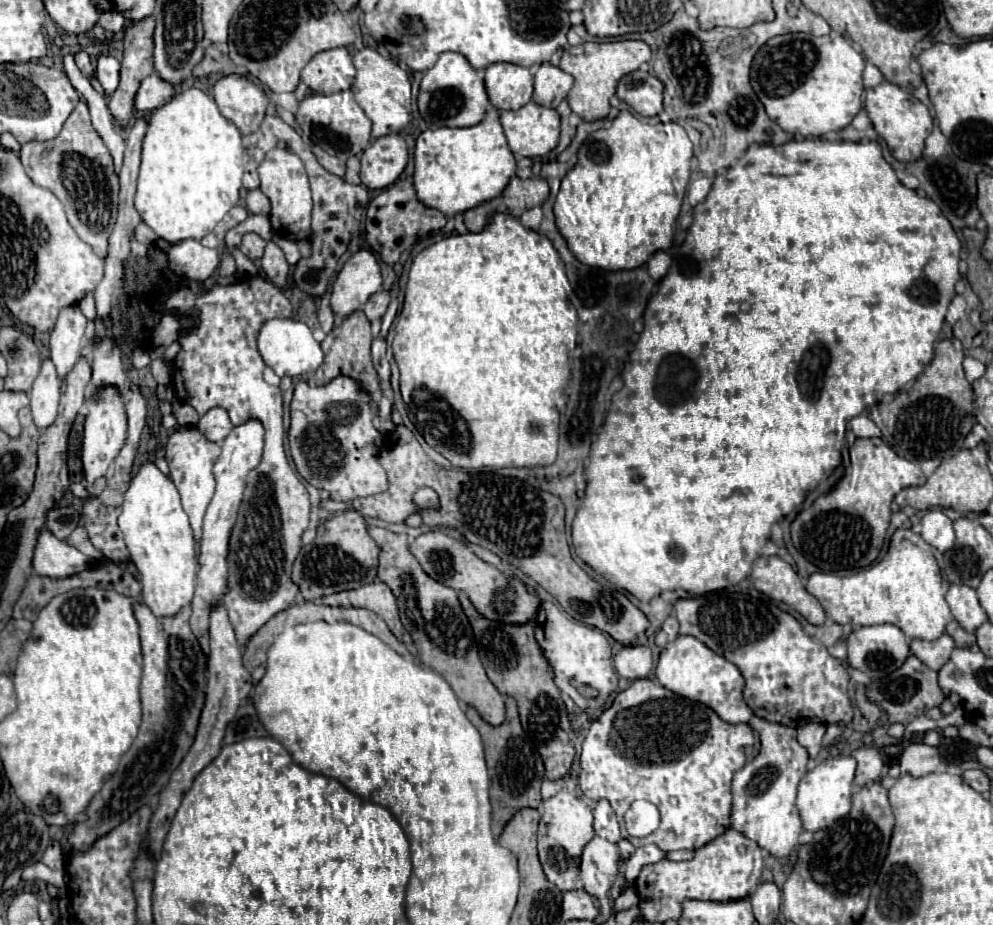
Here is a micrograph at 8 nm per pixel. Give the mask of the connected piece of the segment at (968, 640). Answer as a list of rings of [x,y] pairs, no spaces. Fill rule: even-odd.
[[[951,621],[951,623],[947,625],[945,633],[947,633],[947,635],[951,635],[951,637],[955,639],[957,647],[971,647],[971,645],[975,643],[975,633],[965,631],[957,621]]]

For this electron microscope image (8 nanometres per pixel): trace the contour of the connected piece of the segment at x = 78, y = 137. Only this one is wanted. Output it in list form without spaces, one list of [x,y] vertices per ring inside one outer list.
[[[79,101],[55,139],[43,143],[25,143],[21,147],[21,165],[25,167],[25,173],[31,177],[33,183],[53,191],[53,195],[63,203],[67,219],[81,241],[91,245],[97,257],[105,259],[105,253],[109,249],[109,233],[113,231],[117,219],[119,177],[115,173],[113,157],[107,145],[91,127],[87,103]]]

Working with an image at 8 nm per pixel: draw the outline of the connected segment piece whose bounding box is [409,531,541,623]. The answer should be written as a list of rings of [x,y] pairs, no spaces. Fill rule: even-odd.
[[[427,531],[419,535],[409,551],[419,559],[423,571],[435,581],[453,587],[457,591],[465,591],[473,603],[473,607],[487,619],[501,623],[527,623],[535,617],[539,607],[539,595],[529,593],[523,583],[513,577],[507,577],[497,567],[481,561],[473,551],[469,551],[459,539],[443,533],[443,531]]]

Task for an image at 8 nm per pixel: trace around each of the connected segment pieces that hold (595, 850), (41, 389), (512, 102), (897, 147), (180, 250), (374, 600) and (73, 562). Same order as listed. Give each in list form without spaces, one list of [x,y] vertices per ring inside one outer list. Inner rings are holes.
[[[593,837],[581,855],[581,881],[585,891],[603,901],[619,875],[619,849],[601,837]]]
[[[43,361],[41,373],[33,383],[33,389],[29,393],[31,399],[31,411],[33,411],[33,423],[39,429],[47,429],[53,425],[57,417],[59,407],[59,395],[61,395],[61,381],[57,379],[55,367],[51,361]]]
[[[493,63],[485,69],[485,89],[497,109],[519,109],[533,97],[533,75],[527,67]]]
[[[883,81],[881,85],[867,89],[865,111],[871,117],[875,131],[885,139],[897,161],[917,161],[923,155],[925,139],[933,129],[933,117],[927,105],[917,101],[911,93],[903,91],[899,85]]]
[[[185,239],[169,249],[169,267],[191,281],[205,281],[219,267],[219,251],[203,247],[195,239]]]
[[[373,581],[369,585],[363,585],[359,589],[351,589],[351,591],[341,591],[341,593],[333,593],[329,597],[321,599],[325,605],[341,605],[341,607],[365,607],[373,613],[377,613],[393,631],[393,635],[397,639],[401,639],[403,643],[411,645],[411,637],[407,635],[405,627],[399,621],[399,609],[397,609],[397,601],[391,593],[391,589],[381,583],[381,581]]]
[[[41,529],[35,555],[33,555],[33,569],[39,575],[61,579],[61,577],[71,577],[87,567],[93,565],[93,559],[77,551],[75,547],[67,545],[65,541],[53,537],[49,529]]]

